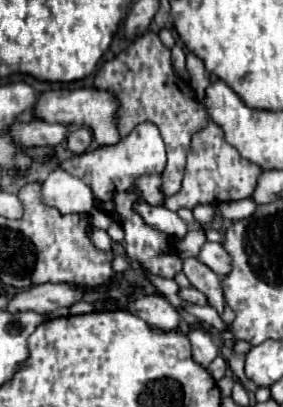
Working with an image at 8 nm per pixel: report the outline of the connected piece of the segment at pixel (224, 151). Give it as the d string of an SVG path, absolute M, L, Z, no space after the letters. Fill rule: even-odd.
M207 118L207 126L201 128L191 138L191 150L187 154L187 168L183 186L177 194L165 200L165 208L195 208L199 204L217 204L249 198L257 186L257 178L261 176L261 168L245 158L225 140L221 126L217 126L211 118Z

